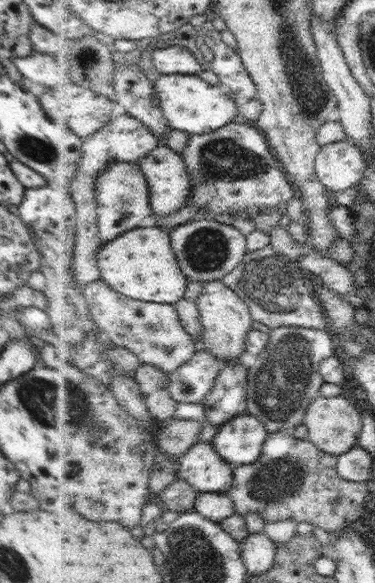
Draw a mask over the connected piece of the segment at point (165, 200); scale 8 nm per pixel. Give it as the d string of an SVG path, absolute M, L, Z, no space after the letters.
M162 143L139 164L151 186L155 214L170 216L189 205L193 196L193 176L184 156Z

